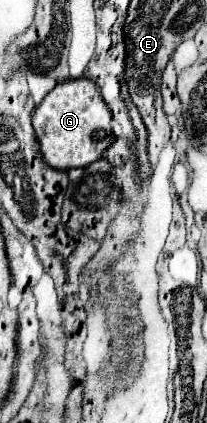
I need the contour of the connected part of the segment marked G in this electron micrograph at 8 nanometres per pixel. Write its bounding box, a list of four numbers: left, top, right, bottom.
[32,78,114,170]

